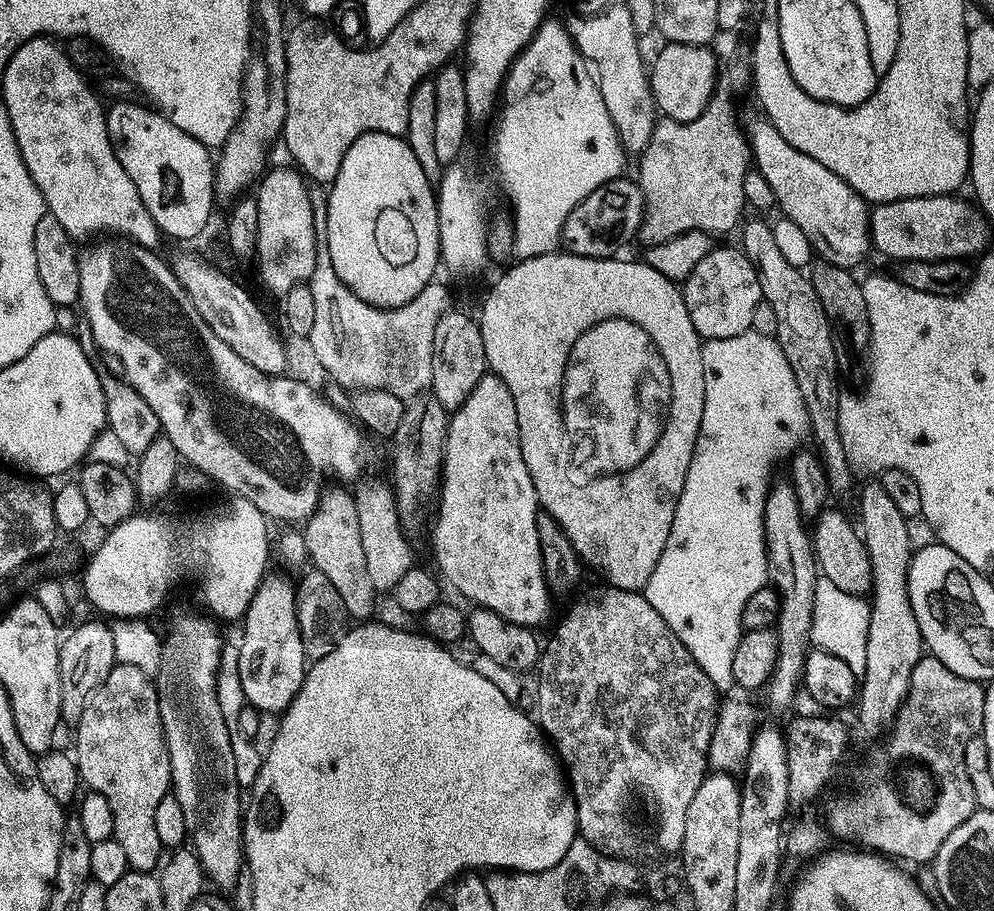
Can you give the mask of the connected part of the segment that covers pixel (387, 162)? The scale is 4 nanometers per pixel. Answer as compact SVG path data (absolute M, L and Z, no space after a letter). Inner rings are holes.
M367 132L362 134L362 138L358 138L350 146L350 150L346 150L346 158L342 158L342 166L338 170L338 174L333 178L330 187L326 192L326 199L328 202L328 249L330 250L330 262L334 262L334 274L338 274L338 278L342 283L348 287L351 292L358 294L358 298L362 298L362 302L370 302L379 308L397 308L406 302L410 302L421 290L428 284L433 283L436 272L436 266L441 263L440 244L439 244L439 224L438 224L438 210L436 209L437 193L434 191L434 186L426 178L425 172L422 170L422 165L418 163L418 158L414 158L414 150L410 150L407 139L404 136L395 136L394 134L382 134L381 132Z

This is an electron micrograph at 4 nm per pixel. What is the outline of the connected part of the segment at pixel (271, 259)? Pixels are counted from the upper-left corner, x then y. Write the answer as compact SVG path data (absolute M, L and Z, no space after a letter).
M269 167L261 175L255 189L258 206L258 230L256 231L256 254L254 265L260 271L260 280L277 298L283 298L292 287L311 281L316 265L316 231L314 230L314 210L309 183L295 167Z

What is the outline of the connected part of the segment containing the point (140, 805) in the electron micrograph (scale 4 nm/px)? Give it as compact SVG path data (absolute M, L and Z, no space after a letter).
M117 662L110 674L106 674L106 682L102 682L102 686L94 690L90 702L86 702L86 710L82 710L82 718L75 724L74 732L74 759L79 779L85 789L104 795L110 804L113 814L111 839L122 846L131 871L152 872L161 863L162 855L158 834L154 830L154 813L158 802L162 802L162 798L169 795L172 786L170 754L166 750L166 738L160 717L160 695L156 693L153 677L138 670L138 666Z

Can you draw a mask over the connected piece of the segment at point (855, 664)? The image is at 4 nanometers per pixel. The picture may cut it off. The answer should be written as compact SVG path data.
M820 578L814 586L813 620L810 644L813 649L834 654L834 658L842 658L846 666L860 678L866 670L866 634L870 630L869 601L863 596L846 594L846 590L838 590L834 582Z

